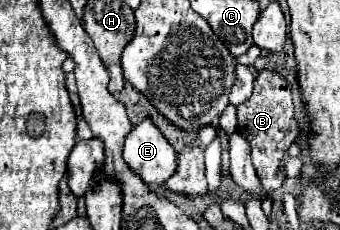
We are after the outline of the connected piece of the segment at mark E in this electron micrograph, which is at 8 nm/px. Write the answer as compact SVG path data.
M148 118L134 126L126 136L124 160L130 170L150 186L164 186L176 172L174 148Z

